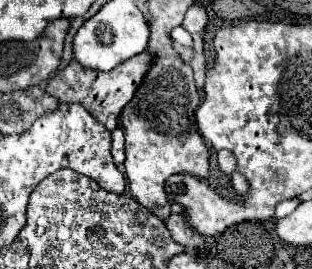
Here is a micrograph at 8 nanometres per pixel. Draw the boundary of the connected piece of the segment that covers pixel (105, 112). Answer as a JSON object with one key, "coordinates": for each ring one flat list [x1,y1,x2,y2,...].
{"coordinates":[[146,50,146,52,142,52,142,56,134,56,134,60,128,60,126,64,120,64,118,68,114,68,110,72,84,68,78,62,70,62,54,78,50,78,46,92,56,96,60,102,82,104,98,122,102,122,108,130,114,130,118,126,118,116,120,116,122,108,132,100,138,84,144,80,146,72,150,70,152,60,154,60,154,52]]}

